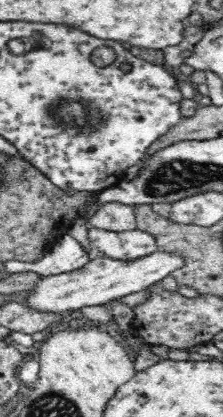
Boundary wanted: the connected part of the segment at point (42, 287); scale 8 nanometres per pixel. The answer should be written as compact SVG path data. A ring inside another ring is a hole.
M160 251L135 261L117 261L103 256L89 260L87 265L75 271L39 276L31 289L22 295L16 295L16 300L21 301L22 305L30 311L77 315L83 307L109 304L119 297L143 291L146 287L157 284L164 277L175 272L179 267L183 267L183 263L185 261L182 257Z

